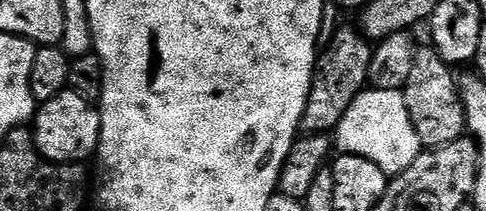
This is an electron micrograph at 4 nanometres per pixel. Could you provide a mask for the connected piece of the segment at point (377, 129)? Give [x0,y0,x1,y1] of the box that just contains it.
[333,89,421,177]

